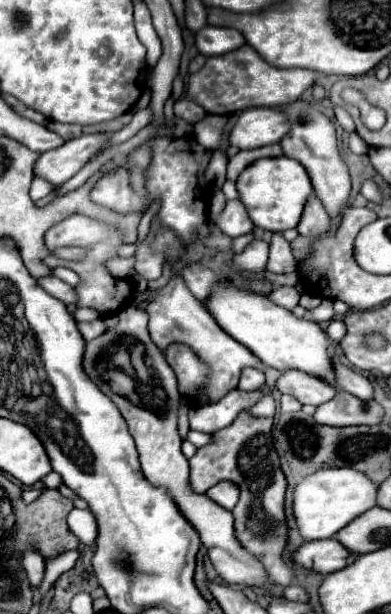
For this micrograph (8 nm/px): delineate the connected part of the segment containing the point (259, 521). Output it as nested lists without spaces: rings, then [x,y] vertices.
[[[244,411],[230,427],[216,431],[212,437],[214,443],[198,449],[190,459],[192,489],[196,493],[206,493],[220,481],[234,481],[236,485],[240,485],[240,501],[232,509],[238,541],[262,561],[276,585],[292,585],[294,571],[288,563],[284,563],[284,549],[288,543],[284,497],[288,485],[280,469],[278,453],[272,445],[272,419],[250,419],[250,415]]]

